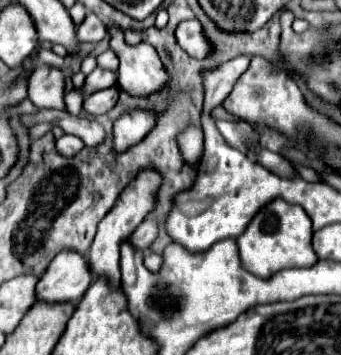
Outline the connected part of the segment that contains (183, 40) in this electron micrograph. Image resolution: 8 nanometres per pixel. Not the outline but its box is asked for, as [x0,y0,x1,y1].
[176,19,210,59]

